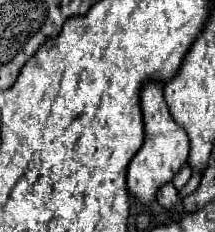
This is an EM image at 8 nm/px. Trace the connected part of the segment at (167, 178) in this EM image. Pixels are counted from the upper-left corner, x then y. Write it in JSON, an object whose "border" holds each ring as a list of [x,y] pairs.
{"border":[[[147,83],[143,87],[141,109],[143,109],[143,121],[145,121],[145,143],[129,163],[127,189],[135,199],[139,199],[145,205],[151,205],[157,199],[159,189],[165,183],[171,183],[173,177],[187,165],[189,139],[185,135],[185,131],[173,121],[169,109],[167,109],[167,103],[163,99],[161,83]]]}

